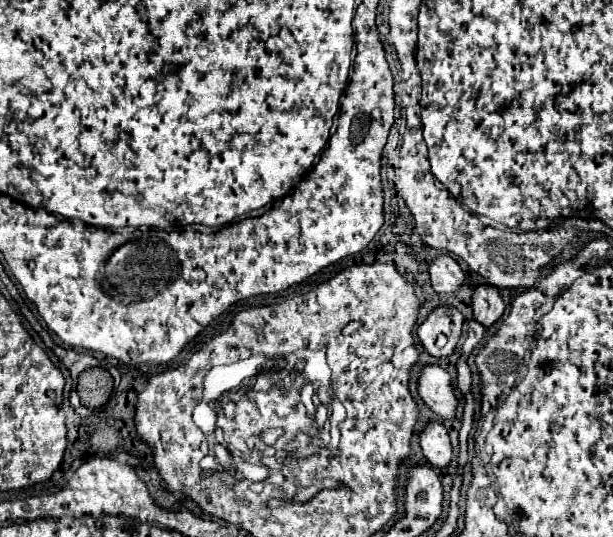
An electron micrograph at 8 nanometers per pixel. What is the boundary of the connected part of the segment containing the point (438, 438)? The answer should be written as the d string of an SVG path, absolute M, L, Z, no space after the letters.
M429 422L427 428L423 430L423 434L419 436L419 442L421 442L425 458L429 460L429 464L433 468L449 466L449 462L453 458L453 450L451 450L449 434L441 422Z

